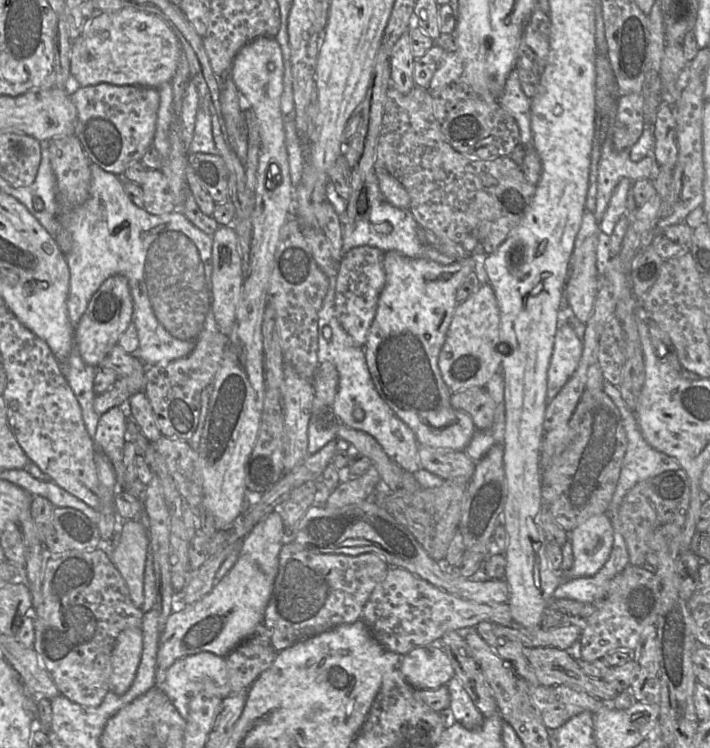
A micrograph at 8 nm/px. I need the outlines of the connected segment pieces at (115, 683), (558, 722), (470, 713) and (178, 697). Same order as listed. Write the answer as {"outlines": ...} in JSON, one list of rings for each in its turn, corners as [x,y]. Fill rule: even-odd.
{"outlines":[[[[130,627],[120,633],[112,652],[110,691],[116,695],[128,692],[135,679],[142,651],[141,627]]],[[[527,684],[527,695],[544,726],[552,732],[584,711],[595,714],[604,704],[585,691],[568,685],[541,687]]],[[[453,677],[446,687],[450,695],[450,705],[446,713],[450,713],[451,722],[456,721],[468,730],[479,728],[485,718],[475,707],[460,681]]],[[[202,652],[175,661],[167,670],[156,670],[156,685],[167,695],[182,718],[189,716],[189,703],[194,693],[206,691],[208,694],[226,698],[231,694],[227,679],[225,657],[214,653]]]]}

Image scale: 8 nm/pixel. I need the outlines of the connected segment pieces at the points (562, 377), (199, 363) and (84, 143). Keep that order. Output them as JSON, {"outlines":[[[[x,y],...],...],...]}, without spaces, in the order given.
{"outlines":[[[[570,324],[556,331],[553,352],[547,375],[547,403],[555,398],[578,368],[583,343]]],[[[216,330],[210,337],[202,337],[187,356],[170,361],[166,365],[146,365],[147,384],[144,394],[151,404],[157,426],[163,436],[189,442],[197,429],[201,394],[212,384],[227,343],[227,334]]],[[[101,83],[80,87],[70,95],[77,108],[74,135],[90,162],[119,177],[133,162],[140,162],[156,133],[160,96],[155,88]]]]}

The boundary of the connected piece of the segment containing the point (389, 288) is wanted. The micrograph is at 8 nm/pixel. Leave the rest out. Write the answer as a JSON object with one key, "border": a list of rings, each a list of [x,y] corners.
{"border":[[[394,251],[384,253],[386,282],[363,351],[375,389],[412,430],[419,445],[462,451],[478,430],[466,412],[451,405],[453,392],[442,378],[438,360],[458,305],[457,289],[472,273],[487,283],[483,267],[486,255],[477,251],[464,260],[442,265],[426,258],[408,258]]]}

